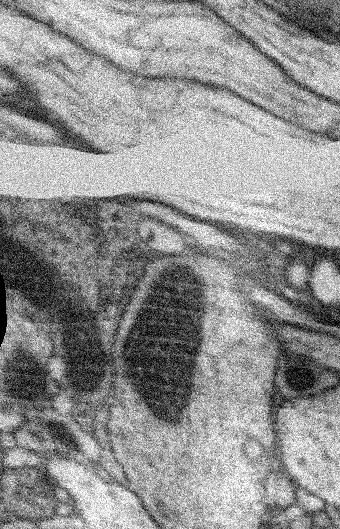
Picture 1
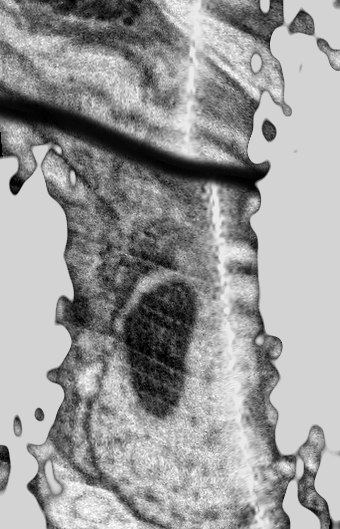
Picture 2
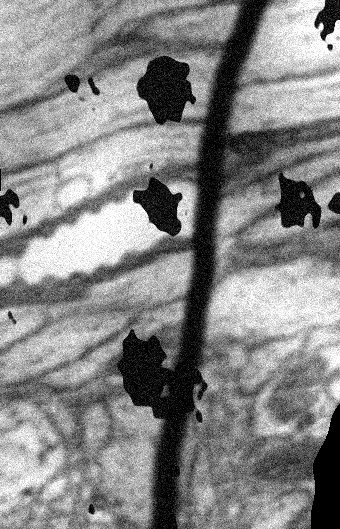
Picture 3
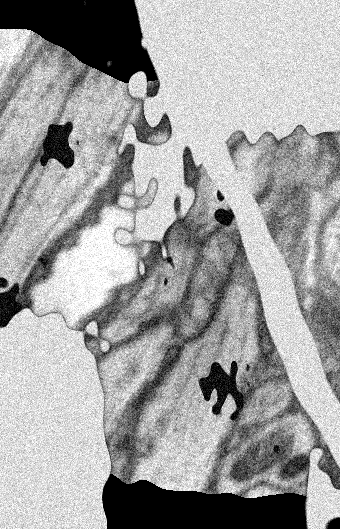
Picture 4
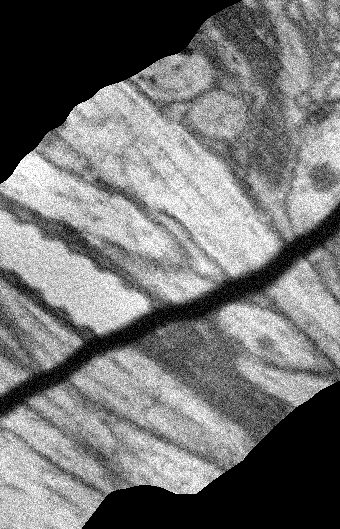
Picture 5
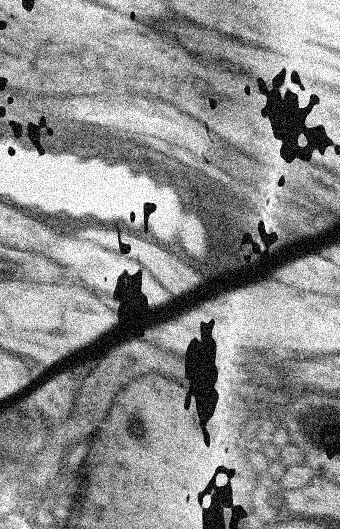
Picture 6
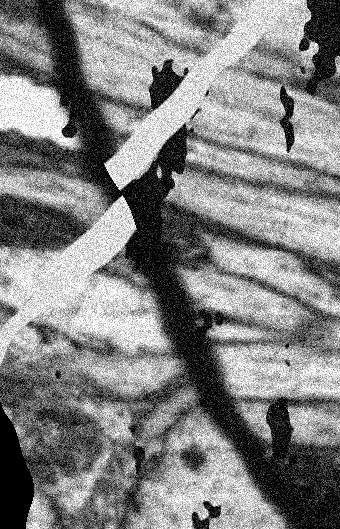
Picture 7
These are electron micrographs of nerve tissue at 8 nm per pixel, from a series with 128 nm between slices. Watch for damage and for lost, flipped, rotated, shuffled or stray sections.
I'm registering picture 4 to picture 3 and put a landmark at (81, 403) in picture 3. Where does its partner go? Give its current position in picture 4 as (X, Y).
(337, 168)

